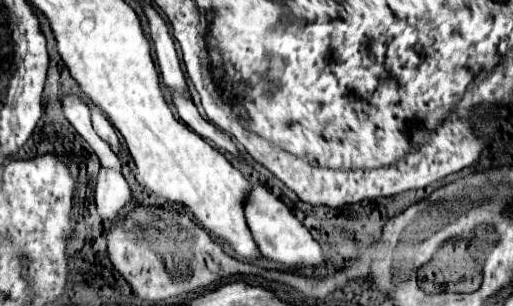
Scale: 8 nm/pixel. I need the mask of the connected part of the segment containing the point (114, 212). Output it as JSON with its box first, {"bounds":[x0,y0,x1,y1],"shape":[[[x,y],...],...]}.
{"bounds":[95,168,131,224],"shape":[[[101,168],[97,178],[95,202],[105,224],[111,224],[119,218],[121,210],[131,202],[131,188],[121,172],[109,172]]]}

